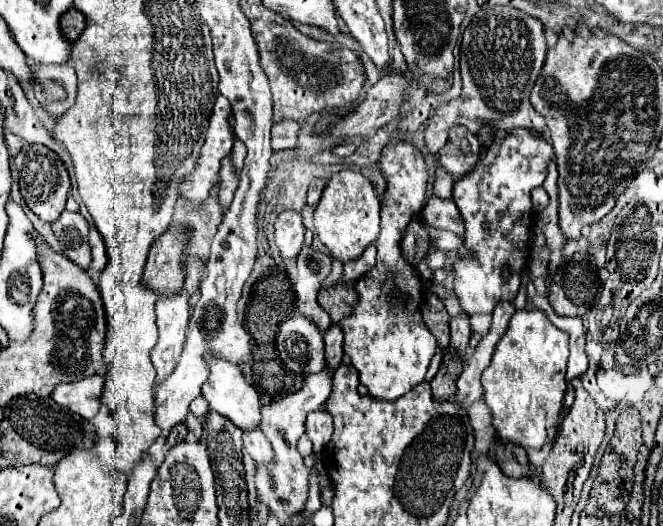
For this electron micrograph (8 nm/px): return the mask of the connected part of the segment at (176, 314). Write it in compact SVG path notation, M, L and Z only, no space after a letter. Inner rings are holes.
M183 289L171 297L159 297L155 303L159 341L151 351L151 361L157 369L157 381L165 379L183 351L187 323L191 317L189 293Z

